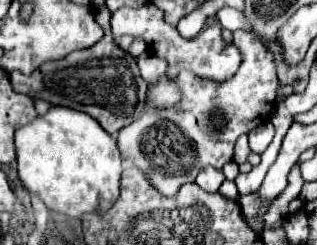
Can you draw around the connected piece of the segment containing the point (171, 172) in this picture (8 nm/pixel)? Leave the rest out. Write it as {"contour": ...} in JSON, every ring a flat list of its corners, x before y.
{"contour":[[234,31,234,45,242,53,242,65,232,79,214,83,196,77,190,71,182,71,176,79,182,93,176,107,166,111,150,109,118,133,118,149,122,157,136,167,140,165,150,185,166,197,178,193,182,185,192,183,196,173,206,165,222,169,226,161,232,161,236,139,270,117,276,91,272,55,266,51,258,35,248,31]]}

